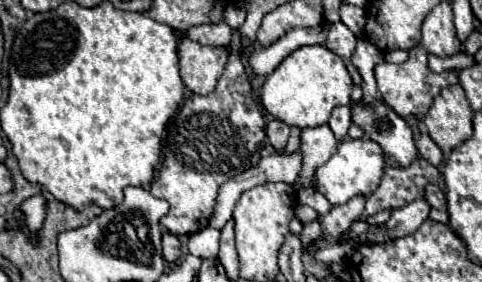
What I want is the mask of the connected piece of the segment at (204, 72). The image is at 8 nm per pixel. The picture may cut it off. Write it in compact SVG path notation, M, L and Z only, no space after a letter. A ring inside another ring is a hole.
M184 37L178 45L178 55L180 55L184 85L192 93L206 95L214 91L216 81L222 75L230 53L226 47L200 45Z

